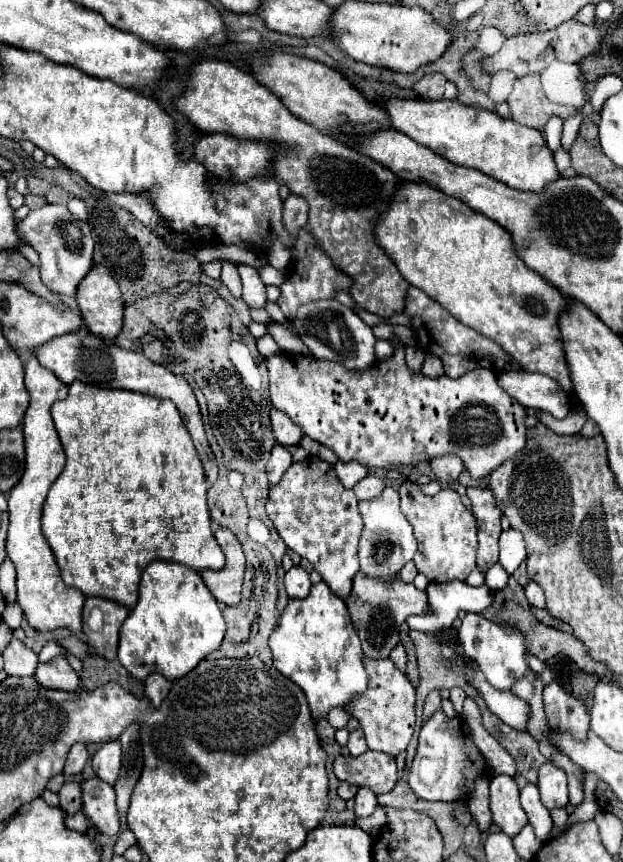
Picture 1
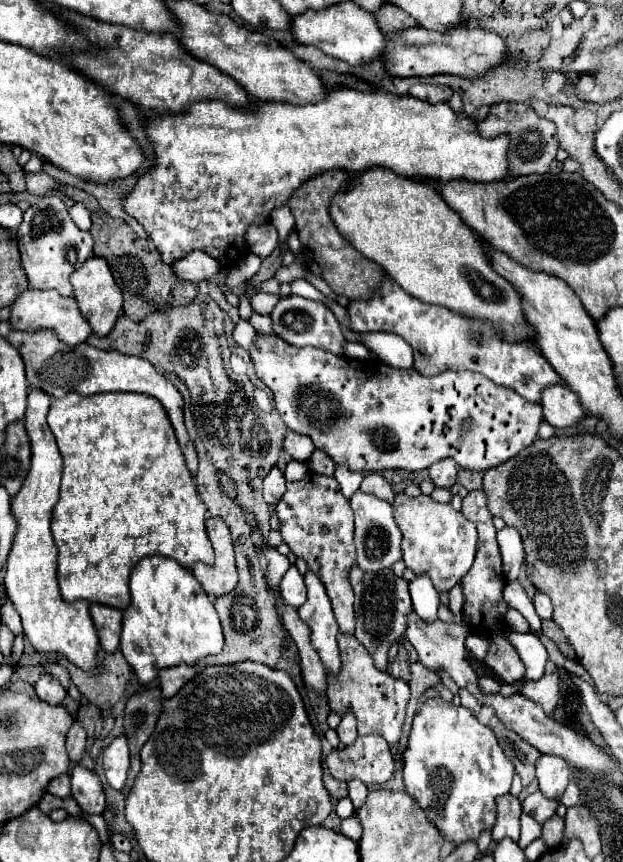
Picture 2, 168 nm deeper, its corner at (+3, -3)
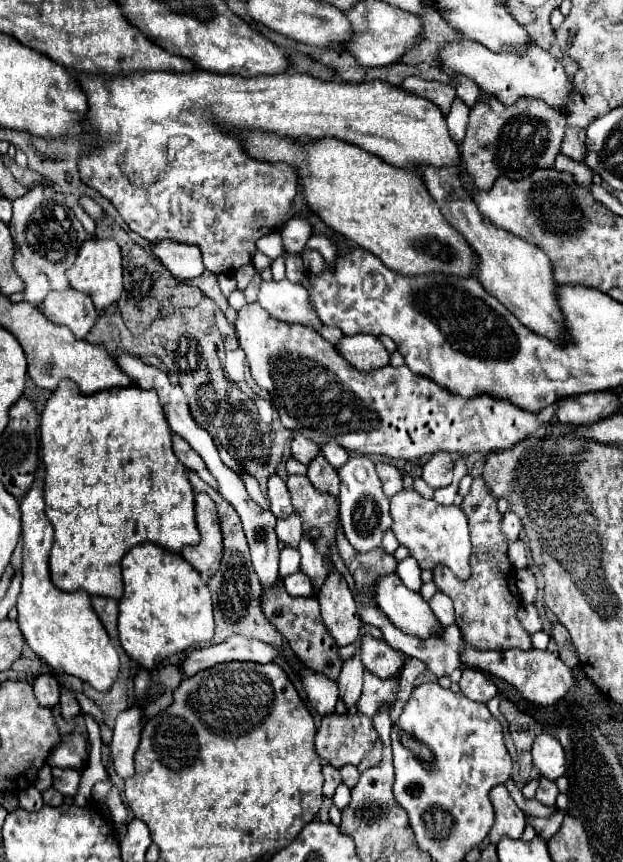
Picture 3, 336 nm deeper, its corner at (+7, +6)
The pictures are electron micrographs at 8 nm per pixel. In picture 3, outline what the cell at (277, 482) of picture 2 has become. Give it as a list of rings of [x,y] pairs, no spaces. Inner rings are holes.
[[[273,473],[267,481],[267,497],[271,501],[271,513],[275,517],[289,517],[293,513],[287,485],[277,473]]]

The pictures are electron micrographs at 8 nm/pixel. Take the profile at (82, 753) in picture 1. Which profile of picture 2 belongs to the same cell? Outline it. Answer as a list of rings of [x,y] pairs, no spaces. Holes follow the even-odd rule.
[[[75,720],[73,726],[67,732],[67,752],[69,752],[69,758],[73,762],[77,762],[83,756],[83,752],[85,752],[85,738],[87,736],[85,736],[83,726]]]

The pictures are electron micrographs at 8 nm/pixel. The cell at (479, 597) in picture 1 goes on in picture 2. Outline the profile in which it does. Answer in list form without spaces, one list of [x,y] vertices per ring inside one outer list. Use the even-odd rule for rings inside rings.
[[[415,576],[409,582],[409,592],[411,592],[411,602],[413,610],[427,622],[437,620],[437,608],[439,608],[439,594],[433,588],[431,580],[427,576]]]

